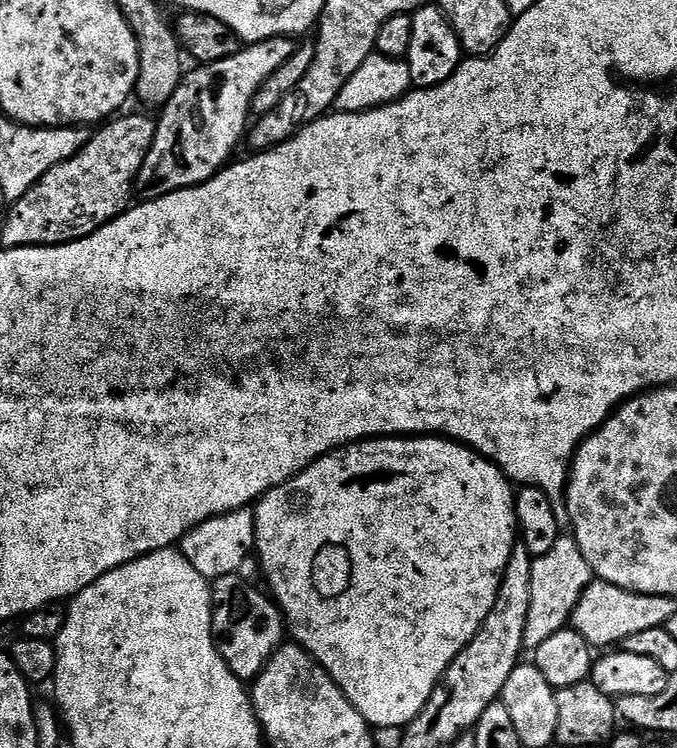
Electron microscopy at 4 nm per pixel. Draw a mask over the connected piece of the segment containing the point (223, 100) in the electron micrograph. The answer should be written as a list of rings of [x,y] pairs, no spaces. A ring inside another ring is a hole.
[[[275,36],[257,44],[241,47],[240,51],[235,52],[230,58],[222,58],[222,62],[193,67],[193,72],[191,69],[180,81],[178,90],[174,90],[174,94],[159,113],[154,142],[146,154],[146,162],[142,162],[142,170],[136,176],[135,195],[141,201],[162,198],[183,188],[193,188],[195,184],[205,184],[225,167],[233,159],[232,151],[242,144],[250,127],[248,116],[250,117],[252,99],[272,77],[274,70],[278,70],[278,66],[282,66],[286,58],[293,56],[297,47],[297,41],[293,37]]]

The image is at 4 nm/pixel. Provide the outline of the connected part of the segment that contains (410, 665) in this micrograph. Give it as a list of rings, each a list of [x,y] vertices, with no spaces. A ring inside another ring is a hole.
[[[421,434],[411,438],[373,438],[371,440],[362,440],[355,444],[346,444],[343,448],[338,448],[334,452],[327,452],[320,459],[308,465],[304,471],[299,472],[297,476],[288,480],[284,484],[272,488],[265,496],[260,497],[255,505],[256,513],[256,547],[255,555],[260,555],[260,568],[264,571],[264,576],[268,579],[270,595],[276,601],[281,612],[284,613],[287,631],[290,633],[291,639],[309,652],[317,662],[324,667],[330,675],[332,681],[346,694],[346,698],[358,710],[358,714],[362,714],[362,718],[373,729],[376,728],[397,728],[403,730],[408,727],[408,723],[414,718],[418,718],[418,714],[422,714],[422,710],[426,706],[426,702],[430,698],[430,694],[436,689],[444,672],[450,666],[450,662],[454,662],[456,655],[463,650],[466,645],[472,641],[474,634],[482,626],[482,622],[486,618],[486,614],[490,614],[490,610],[494,606],[494,598],[498,598],[498,586],[502,582],[502,574],[506,570],[506,562],[510,562],[510,554],[516,549],[518,543],[518,529],[516,526],[516,492],[512,488],[513,481],[505,476],[501,468],[497,464],[493,464],[491,460],[487,460],[480,453],[475,452],[468,445],[459,443],[455,440],[441,438],[439,436],[430,436]]]

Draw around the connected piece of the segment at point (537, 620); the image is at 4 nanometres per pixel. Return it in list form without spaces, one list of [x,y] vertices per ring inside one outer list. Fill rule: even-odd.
[[[561,538],[550,546],[544,556],[537,556],[532,562],[532,585],[530,586],[530,618],[526,618],[525,649],[535,650],[558,630],[569,627],[572,611],[594,577],[582,550],[578,550],[575,538]]]

